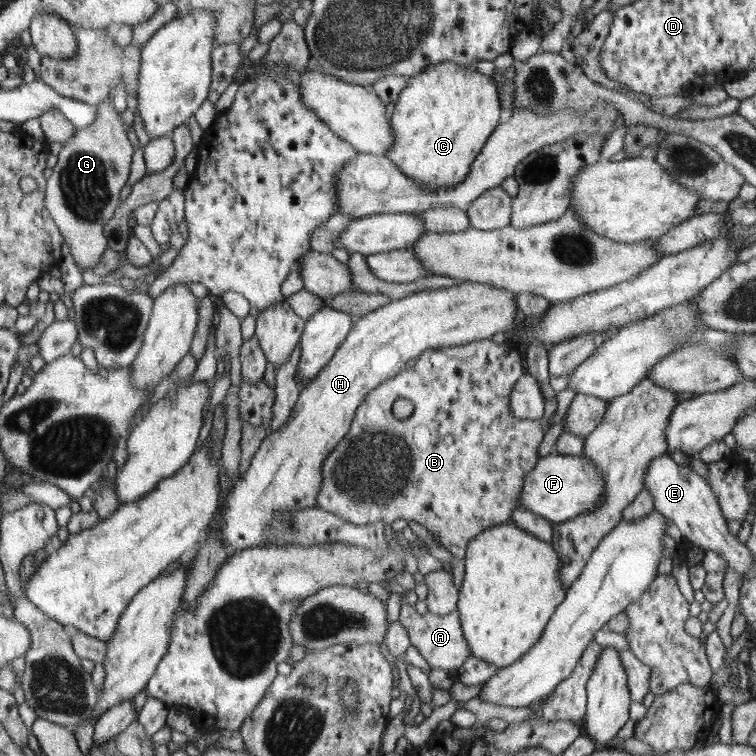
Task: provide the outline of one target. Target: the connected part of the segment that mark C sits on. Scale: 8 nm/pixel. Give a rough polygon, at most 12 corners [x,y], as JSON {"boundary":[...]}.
{"boundary":[[408,78],[387,157],[428,191],[458,186],[500,120],[492,78]]}

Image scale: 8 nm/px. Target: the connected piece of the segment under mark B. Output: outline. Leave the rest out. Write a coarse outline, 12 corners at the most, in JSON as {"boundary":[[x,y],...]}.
{"boundary":[[484,339],[379,384],[316,507],[454,558],[511,521],[543,419]]}

